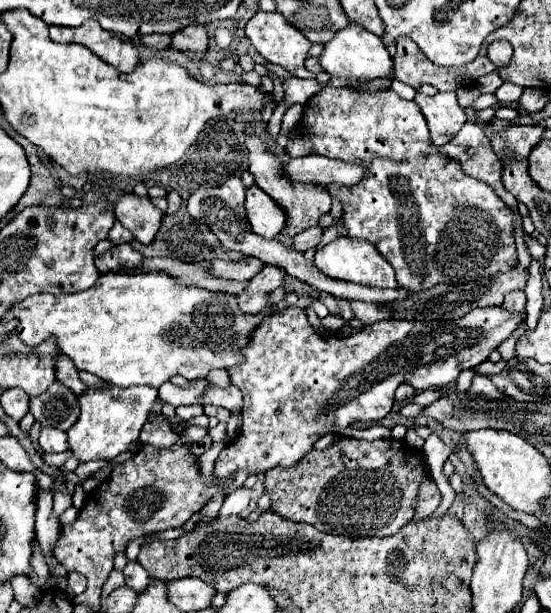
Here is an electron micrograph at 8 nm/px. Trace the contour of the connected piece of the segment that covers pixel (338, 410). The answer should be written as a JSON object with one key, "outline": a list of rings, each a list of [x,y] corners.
{"outline":[[[288,306],[274,310],[274,314],[264,318],[252,332],[250,342],[244,348],[244,360],[228,368],[232,384],[240,388],[244,396],[242,430],[240,436],[230,446],[224,446],[224,450],[218,454],[214,476],[226,480],[238,470],[262,474],[276,466],[290,468],[314,448],[320,436],[338,434],[352,422],[382,420],[392,410],[392,390],[396,390],[400,384],[410,384],[416,390],[446,388],[454,384],[464,370],[488,360],[488,354],[516,330],[520,320],[520,314],[512,314],[496,306],[476,308],[458,320],[382,320],[362,328],[362,332],[352,336],[322,338],[314,332],[302,308]]]}

